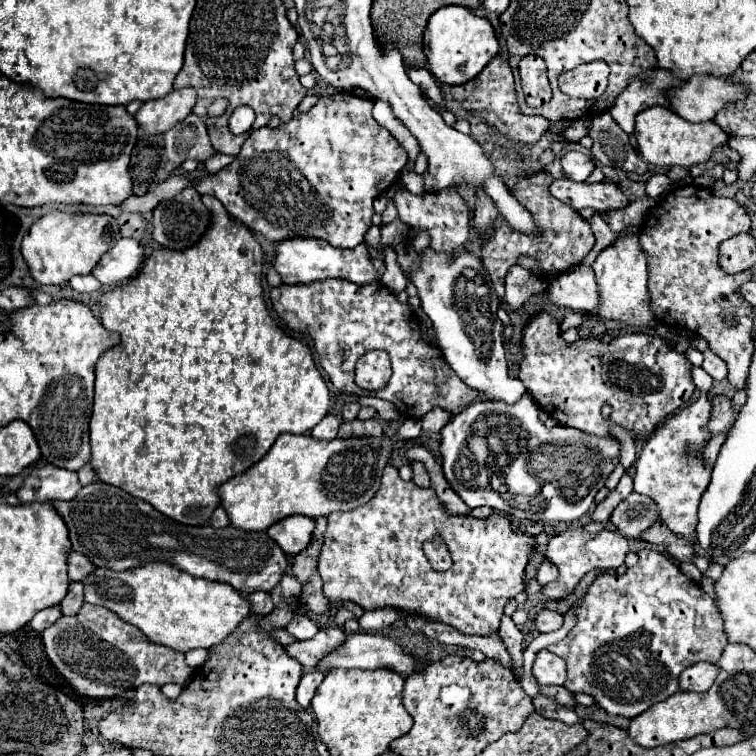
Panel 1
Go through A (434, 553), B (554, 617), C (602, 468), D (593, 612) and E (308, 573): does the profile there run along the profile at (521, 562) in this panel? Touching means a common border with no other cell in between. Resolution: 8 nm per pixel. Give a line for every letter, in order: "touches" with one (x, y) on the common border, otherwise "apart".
A: touches (428, 559)
B: apart
C: touches (504, 514)
D: apart
E: touches (317, 564)

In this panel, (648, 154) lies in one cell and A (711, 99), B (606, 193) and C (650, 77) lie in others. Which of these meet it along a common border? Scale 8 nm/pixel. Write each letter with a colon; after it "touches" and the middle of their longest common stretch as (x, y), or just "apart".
A: touches (686, 119)
B: apart
C: touches (643, 110)

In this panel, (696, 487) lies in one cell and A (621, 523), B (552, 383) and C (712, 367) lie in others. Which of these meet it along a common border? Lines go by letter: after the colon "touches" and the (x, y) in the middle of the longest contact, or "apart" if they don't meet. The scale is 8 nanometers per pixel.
A: touches (654, 502)
B: touches (671, 415)
C: touches (707, 372)

